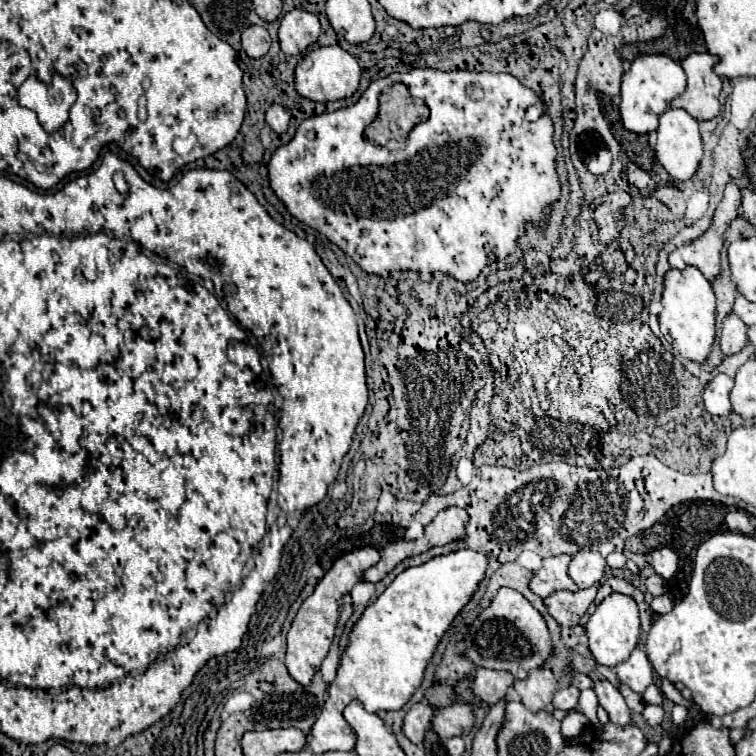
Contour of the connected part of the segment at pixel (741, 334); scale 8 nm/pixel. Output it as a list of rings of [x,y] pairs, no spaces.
[[[730,314],[724,320],[718,344],[724,354],[728,354],[728,356],[738,354],[748,344],[748,326],[736,314]]]

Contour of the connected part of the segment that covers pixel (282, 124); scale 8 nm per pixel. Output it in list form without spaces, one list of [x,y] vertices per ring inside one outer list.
[[[272,104],[272,106],[266,110],[266,124],[268,124],[274,132],[282,134],[282,132],[288,130],[290,116],[292,116],[292,114],[290,114],[288,108],[284,108],[284,106],[280,106],[280,104]]]

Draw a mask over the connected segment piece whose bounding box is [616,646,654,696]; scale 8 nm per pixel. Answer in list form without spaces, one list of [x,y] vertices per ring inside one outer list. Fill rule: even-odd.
[[[638,646],[636,650],[632,650],[630,658],[626,662],[622,662],[618,668],[616,668],[620,680],[630,688],[634,690],[636,694],[644,694],[644,690],[654,682],[654,676],[652,676],[652,664],[648,662],[646,658],[646,652]]]

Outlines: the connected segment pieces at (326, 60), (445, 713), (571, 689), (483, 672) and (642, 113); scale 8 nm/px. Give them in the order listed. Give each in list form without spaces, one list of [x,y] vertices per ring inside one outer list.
[[[324,46],[308,52],[302,62],[296,66],[296,90],[308,100],[328,102],[328,100],[342,100],[350,98],[360,84],[362,70],[352,54],[342,50],[340,46]]]
[[[452,704],[448,708],[436,710],[436,716],[432,720],[432,730],[440,738],[452,738],[452,736],[464,736],[468,734],[476,724],[476,716],[472,712],[470,704]]]
[[[568,686],[564,690],[558,690],[552,704],[554,708],[562,708],[562,710],[574,710],[580,698],[580,690],[576,686]]]
[[[478,668],[474,672],[474,684],[472,690],[474,694],[484,700],[486,704],[496,704],[500,702],[508,688],[514,684],[514,676],[504,670],[488,670],[488,668]]]
[[[644,54],[638,56],[630,70],[626,70],[622,80],[622,102],[620,102],[620,116],[626,130],[634,134],[650,134],[658,128],[660,114],[670,106],[670,102],[680,96],[686,88],[686,74],[680,62],[674,62],[670,56],[664,54]]]

